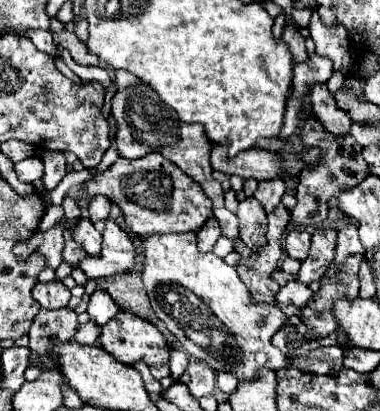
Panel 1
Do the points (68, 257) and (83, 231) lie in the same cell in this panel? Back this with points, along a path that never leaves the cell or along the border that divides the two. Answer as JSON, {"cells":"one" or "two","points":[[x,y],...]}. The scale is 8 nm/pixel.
{"cells":"two","points":[[71,228],[73,239],[77,243],[79,243],[79,245],[81,245],[82,247],[82,250],[85,250],[88,254]]}

